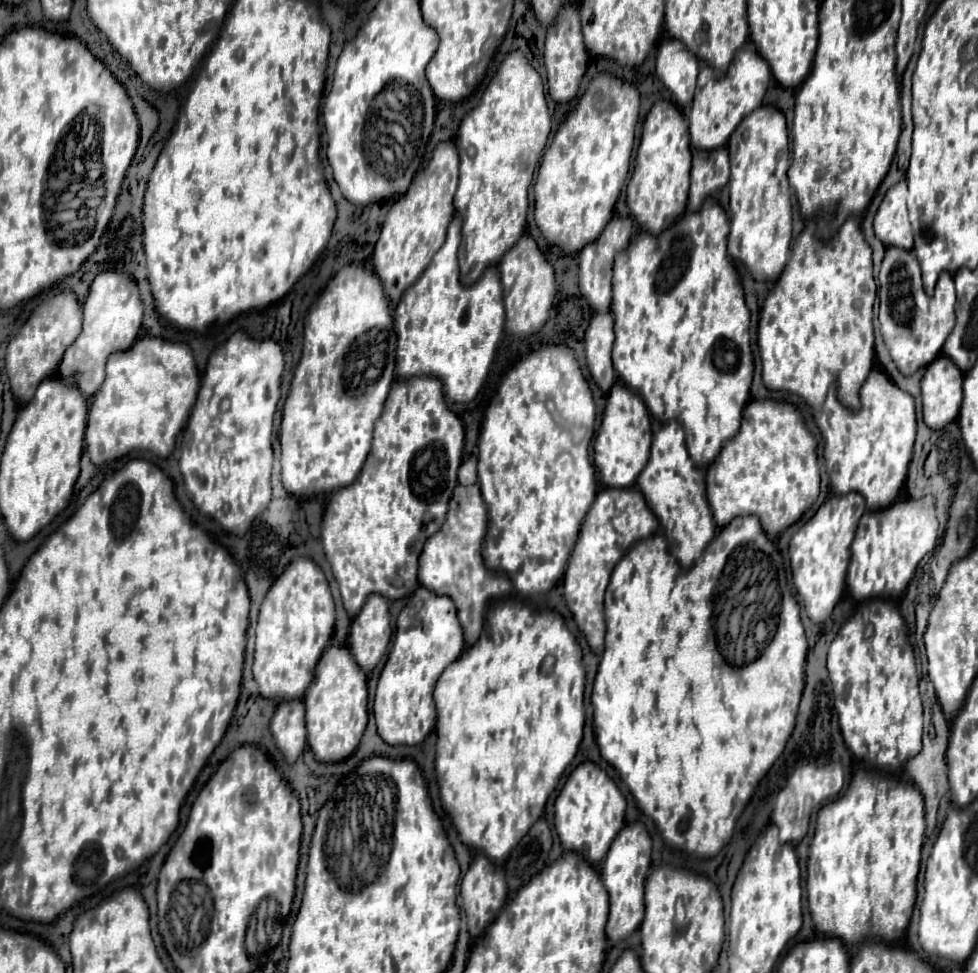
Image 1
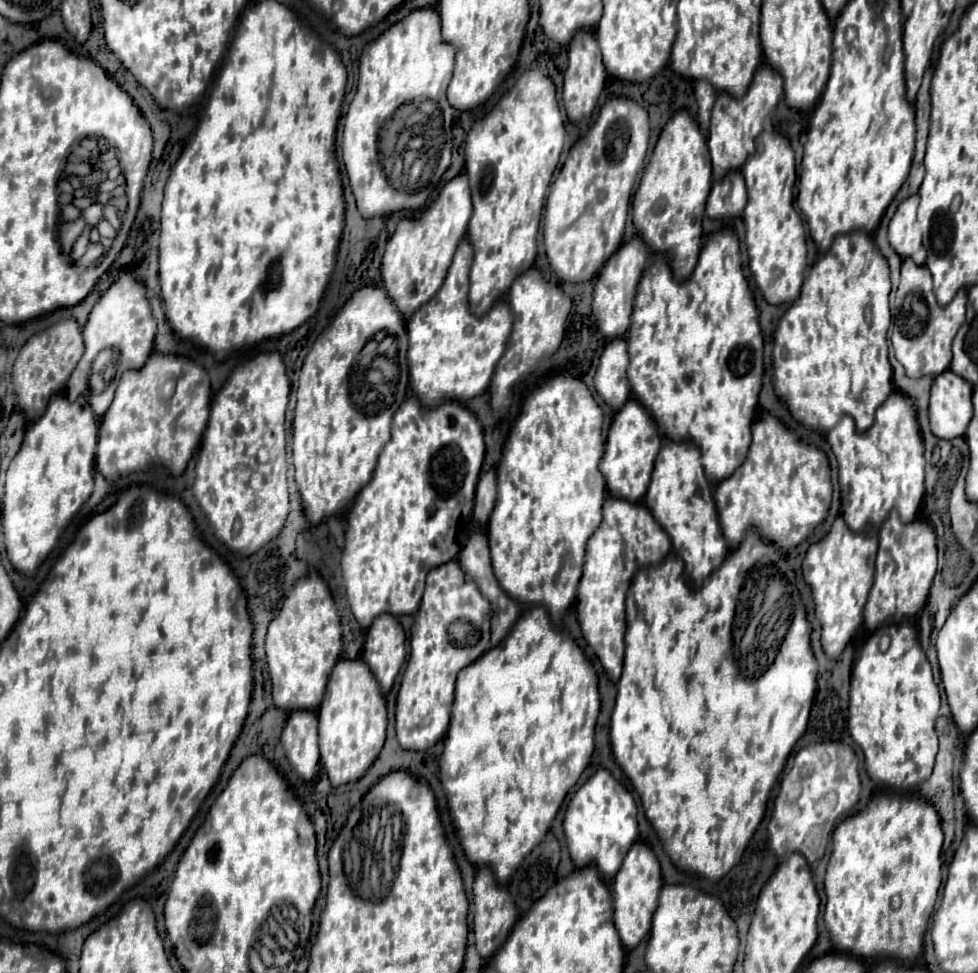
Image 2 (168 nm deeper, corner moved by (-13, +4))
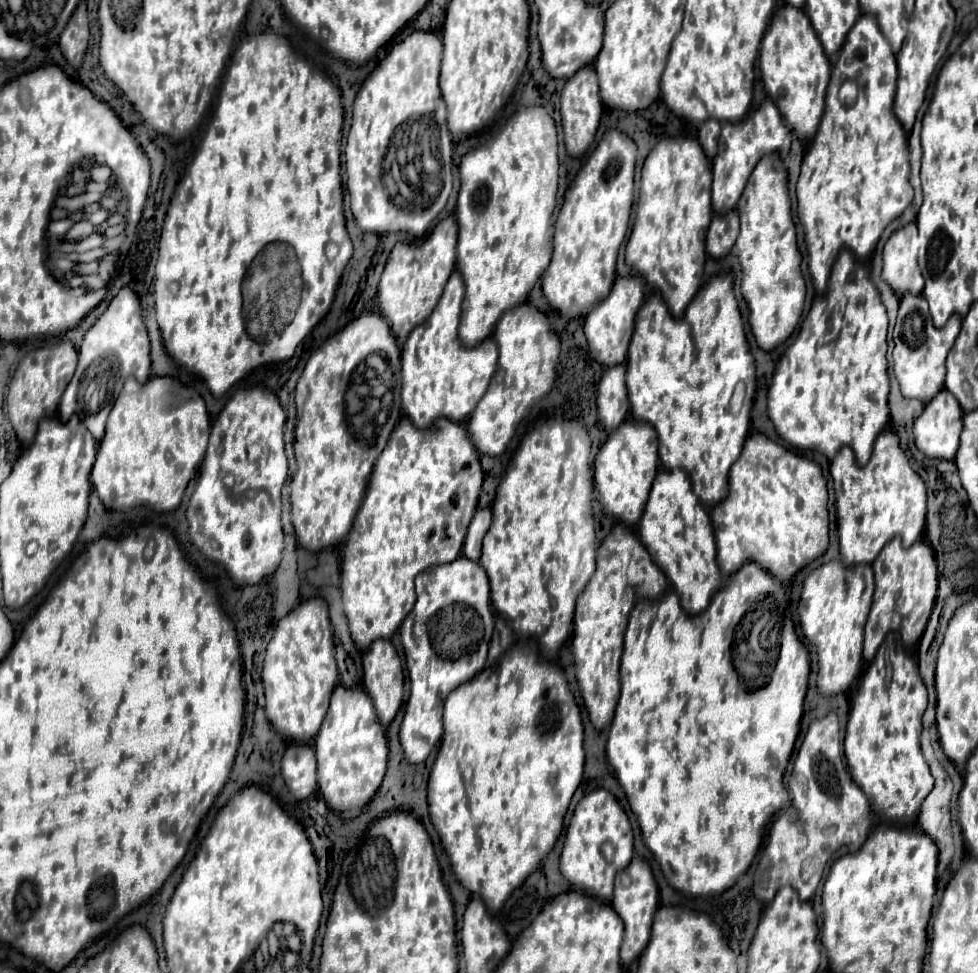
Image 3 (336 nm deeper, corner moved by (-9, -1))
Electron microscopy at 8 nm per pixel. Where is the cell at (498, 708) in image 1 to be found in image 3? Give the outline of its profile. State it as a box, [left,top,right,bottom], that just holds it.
[427,644,585,916]

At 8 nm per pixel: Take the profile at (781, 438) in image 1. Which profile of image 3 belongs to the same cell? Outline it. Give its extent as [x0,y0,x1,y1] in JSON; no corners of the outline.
[711,434,829,584]

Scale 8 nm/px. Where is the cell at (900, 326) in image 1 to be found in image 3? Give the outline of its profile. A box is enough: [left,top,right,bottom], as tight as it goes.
[893,296,961,404]

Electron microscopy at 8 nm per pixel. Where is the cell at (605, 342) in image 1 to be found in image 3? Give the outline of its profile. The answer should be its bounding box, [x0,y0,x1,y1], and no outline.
[597,368,629,432]

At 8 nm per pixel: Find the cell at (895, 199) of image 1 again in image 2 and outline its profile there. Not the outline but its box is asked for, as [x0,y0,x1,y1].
[889,193,925,265]

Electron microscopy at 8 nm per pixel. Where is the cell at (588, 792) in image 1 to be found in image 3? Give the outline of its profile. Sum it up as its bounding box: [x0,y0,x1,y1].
[561,788,633,902]

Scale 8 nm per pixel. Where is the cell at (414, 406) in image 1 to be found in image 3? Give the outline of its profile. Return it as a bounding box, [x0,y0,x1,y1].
[341,418,483,652]

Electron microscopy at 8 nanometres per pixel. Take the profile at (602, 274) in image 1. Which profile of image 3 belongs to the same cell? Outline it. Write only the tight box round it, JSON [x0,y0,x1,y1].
[583,276,643,368]

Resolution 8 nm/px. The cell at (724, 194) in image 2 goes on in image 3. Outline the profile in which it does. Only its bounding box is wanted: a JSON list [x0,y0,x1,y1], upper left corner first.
[707,212,739,258]

